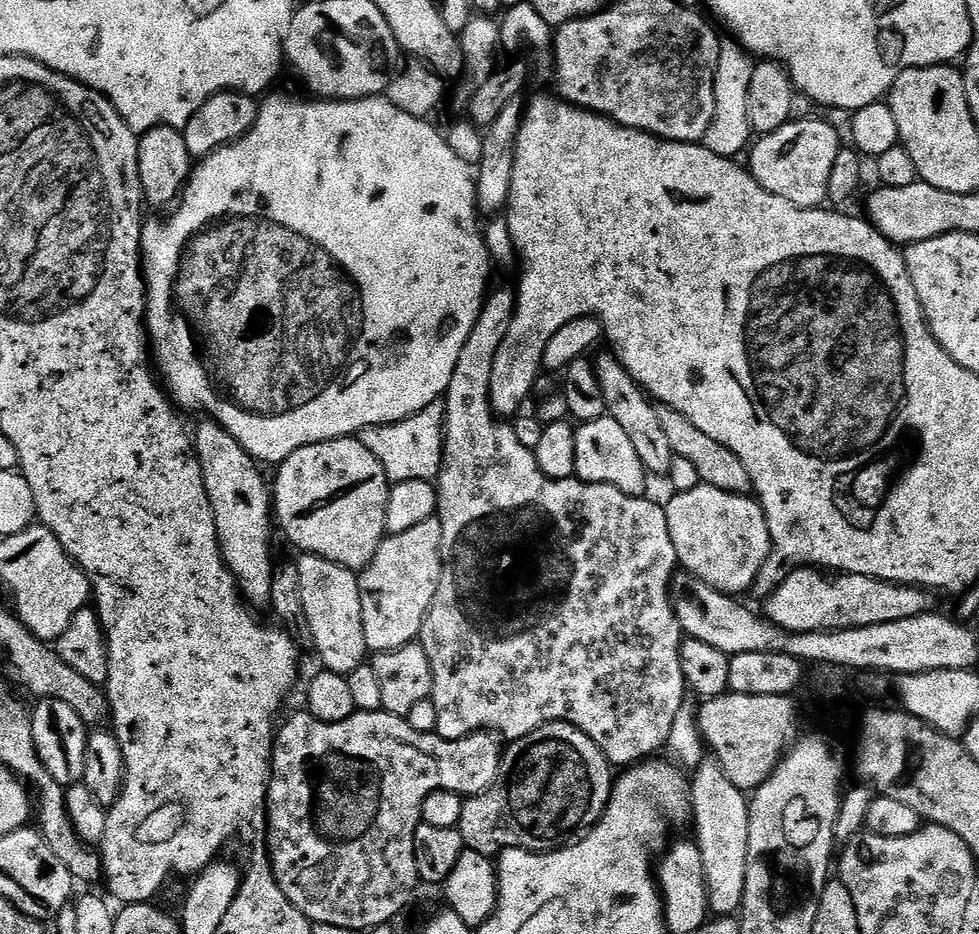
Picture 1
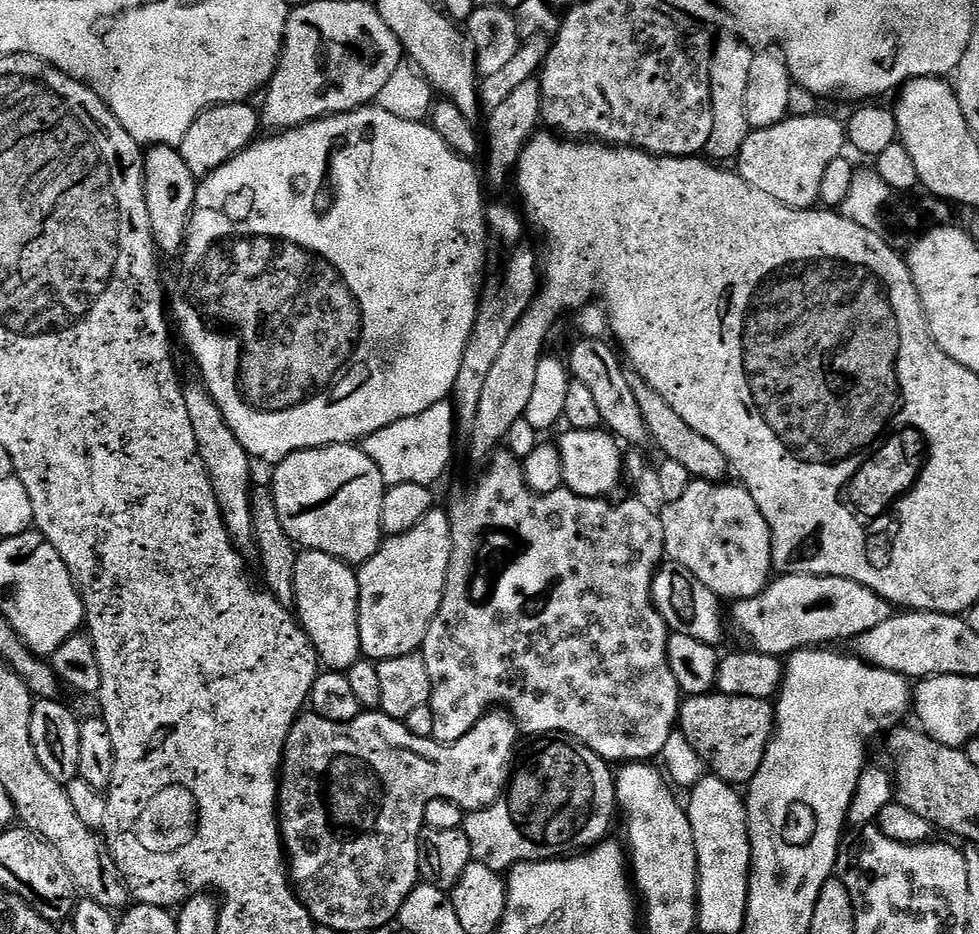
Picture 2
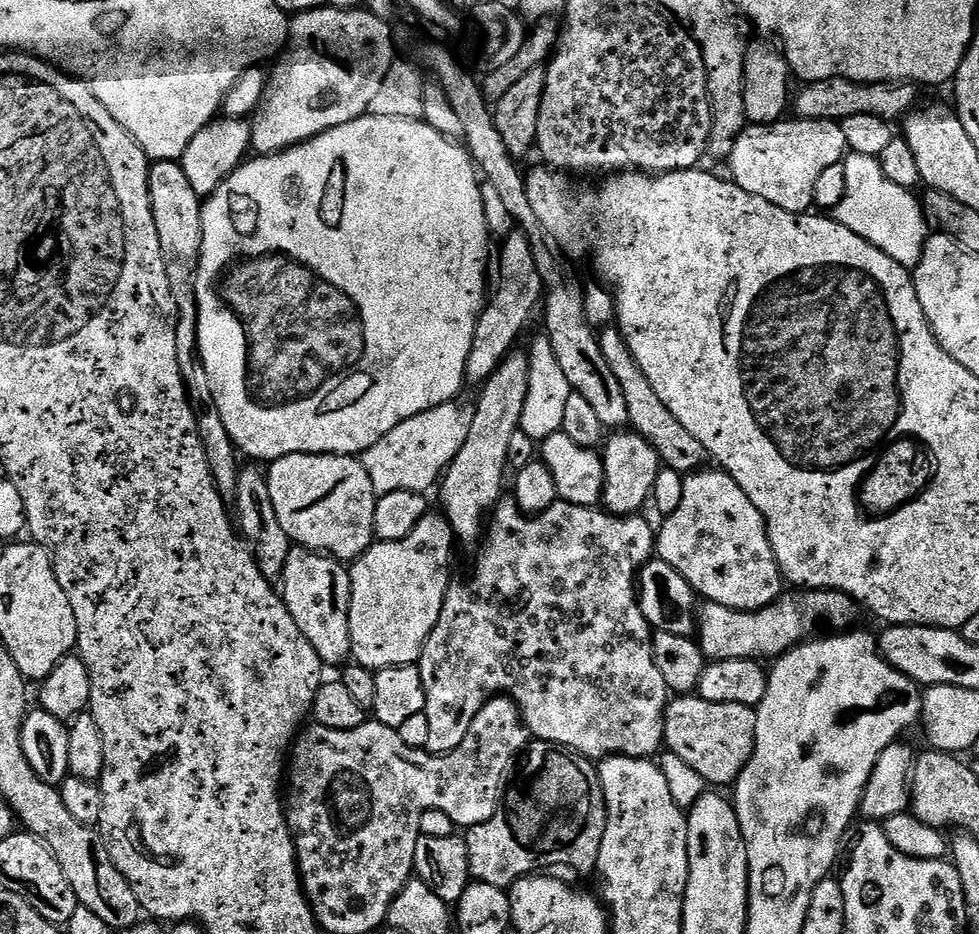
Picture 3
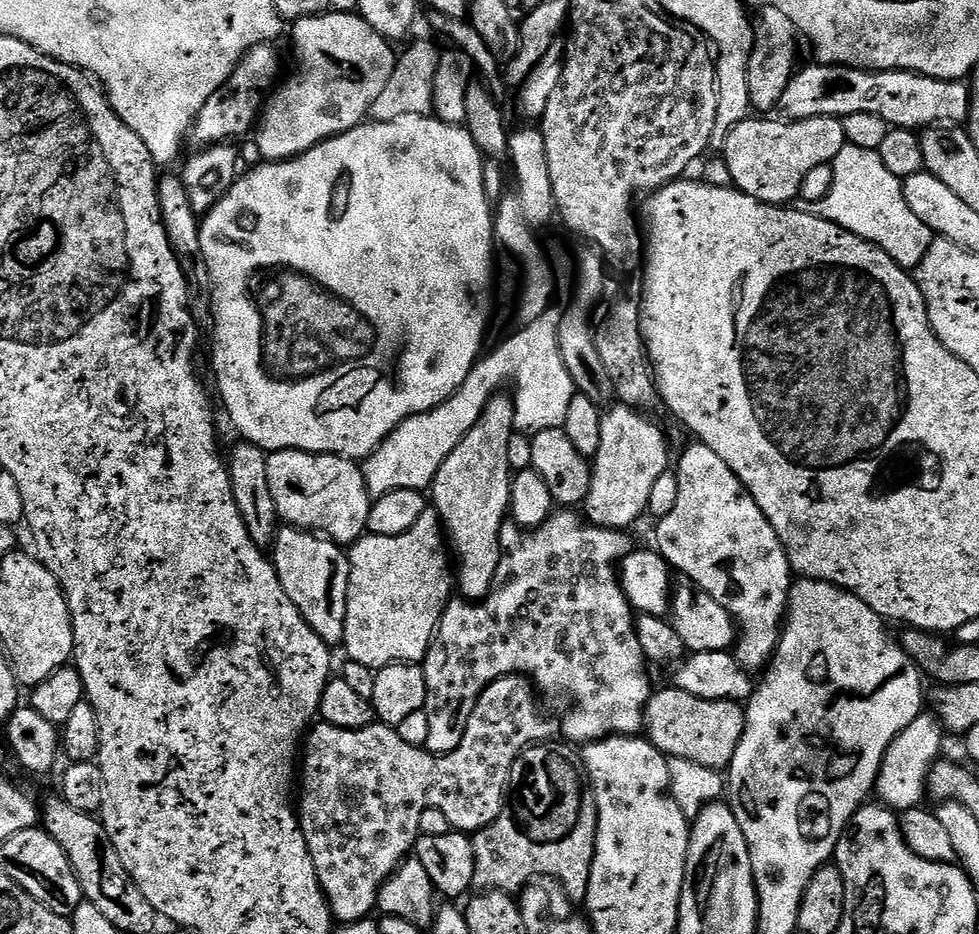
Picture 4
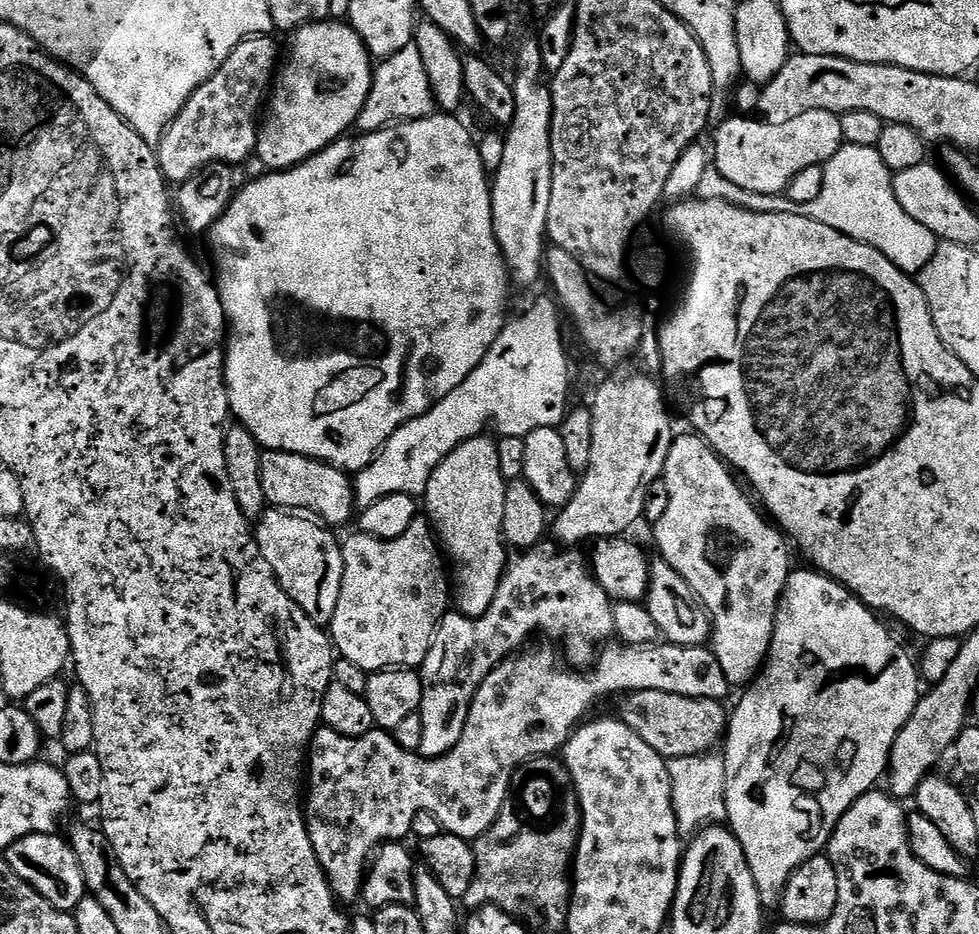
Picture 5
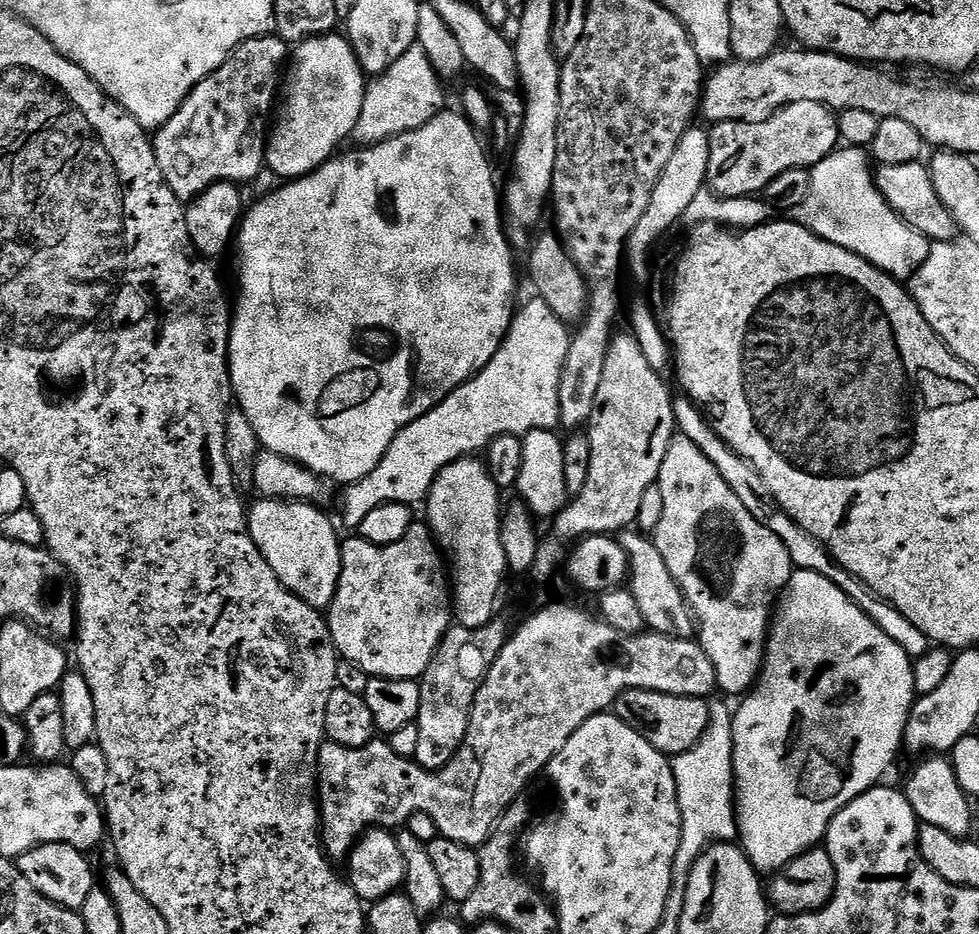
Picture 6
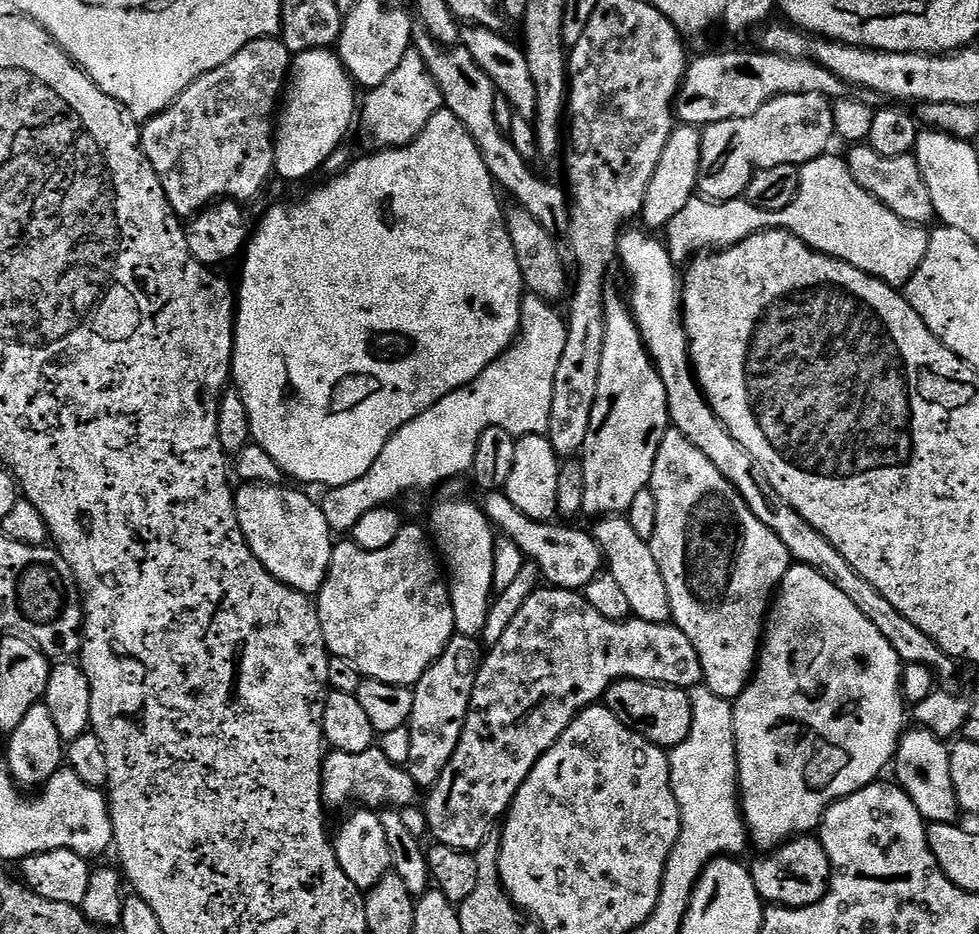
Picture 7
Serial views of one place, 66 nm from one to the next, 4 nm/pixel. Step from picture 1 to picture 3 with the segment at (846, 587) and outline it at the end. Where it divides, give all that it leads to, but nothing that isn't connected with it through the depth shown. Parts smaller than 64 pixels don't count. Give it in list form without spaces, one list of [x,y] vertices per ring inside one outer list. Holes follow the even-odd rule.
[[[821,588],[819,590],[792,590],[792,593],[781,594],[773,604],[767,604],[765,608],[759,608],[754,612],[743,612],[738,608],[713,604],[711,602],[703,605],[705,608],[700,612],[700,636],[698,643],[700,651],[704,653],[709,661],[725,660],[726,658],[746,658],[754,660],[757,658],[775,658],[783,652],[789,652],[793,646],[801,643],[813,635],[812,623],[821,620],[824,624],[844,624],[840,626],[852,626],[856,620],[857,601],[845,592],[839,592],[835,588]]]

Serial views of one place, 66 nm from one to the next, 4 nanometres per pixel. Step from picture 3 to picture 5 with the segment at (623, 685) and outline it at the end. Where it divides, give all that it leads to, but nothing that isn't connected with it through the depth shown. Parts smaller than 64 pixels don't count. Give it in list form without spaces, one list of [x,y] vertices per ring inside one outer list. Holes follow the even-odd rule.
[[[544,547],[517,551],[516,556],[509,559],[498,586],[498,594],[494,594],[494,602],[490,602],[490,610],[486,610],[486,614],[470,618],[458,611],[449,610],[441,618],[430,650],[418,669],[422,682],[422,702],[418,713],[422,718],[421,756],[438,759],[454,750],[466,730],[466,718],[470,714],[474,694],[478,694],[478,686],[503,660],[519,653],[535,632],[541,632],[552,640],[564,640],[563,659],[576,670],[587,669],[597,659],[596,644],[604,646],[613,639],[616,631],[614,601],[596,581],[589,561],[580,553],[583,551],[560,550],[560,553],[556,553],[555,547]]]

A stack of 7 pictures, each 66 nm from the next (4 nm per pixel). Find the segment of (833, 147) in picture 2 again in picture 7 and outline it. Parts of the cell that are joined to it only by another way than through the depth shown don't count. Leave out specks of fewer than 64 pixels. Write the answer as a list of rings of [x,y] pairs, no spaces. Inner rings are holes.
[[[794,94],[793,96],[779,96],[766,102],[766,106],[762,106],[758,114],[750,114],[750,118],[709,124],[700,132],[700,136],[701,162],[696,187],[703,199],[723,202],[743,197],[752,179],[762,170],[770,170],[787,164],[803,166],[825,155],[829,151],[828,143],[836,136],[836,127],[829,97],[816,94]]]

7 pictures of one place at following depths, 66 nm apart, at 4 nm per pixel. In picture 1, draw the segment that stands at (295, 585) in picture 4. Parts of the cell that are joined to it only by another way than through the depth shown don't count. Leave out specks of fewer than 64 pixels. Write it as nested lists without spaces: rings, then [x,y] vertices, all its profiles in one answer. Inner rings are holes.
[[[301,555],[300,561],[295,561],[296,577],[298,578],[298,590],[300,601],[304,611],[304,623],[307,631],[312,631],[312,640],[316,643],[316,652],[325,669],[337,672],[340,676],[349,676],[354,670],[358,670],[360,664],[365,663],[369,655],[366,646],[366,634],[362,634],[362,598],[360,597],[360,581],[357,573],[348,568],[343,568],[331,561],[323,560],[314,555]]]

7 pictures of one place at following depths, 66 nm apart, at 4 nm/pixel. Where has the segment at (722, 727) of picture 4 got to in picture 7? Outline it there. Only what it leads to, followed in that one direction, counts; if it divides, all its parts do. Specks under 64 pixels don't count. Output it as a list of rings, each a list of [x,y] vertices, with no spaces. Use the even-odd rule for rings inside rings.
[[[619,680],[608,687],[602,704],[610,710],[610,714],[614,714],[614,718],[618,718],[618,722],[622,722],[622,726],[662,749],[676,748],[686,742],[690,734],[692,698],[683,688],[651,684],[645,680]]]

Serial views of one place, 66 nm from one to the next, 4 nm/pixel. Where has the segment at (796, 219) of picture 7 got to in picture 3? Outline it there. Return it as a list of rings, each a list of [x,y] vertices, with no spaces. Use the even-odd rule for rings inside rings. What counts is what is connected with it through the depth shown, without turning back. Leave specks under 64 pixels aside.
[[[849,151],[842,163],[846,170],[846,194],[834,209],[834,219],[878,246],[903,268],[915,269],[930,235],[930,220],[925,205],[916,201],[917,193],[892,182],[882,172],[877,157]]]

